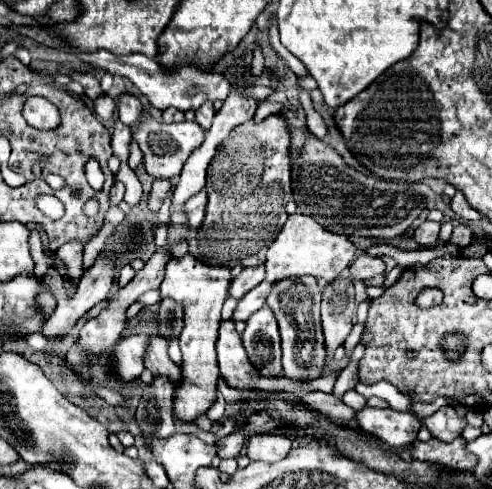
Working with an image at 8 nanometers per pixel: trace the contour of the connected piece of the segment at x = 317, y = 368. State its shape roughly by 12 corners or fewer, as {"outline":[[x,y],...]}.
{"outline":[[313,276],[279,280],[267,306],[279,322],[283,374],[325,370]]}

